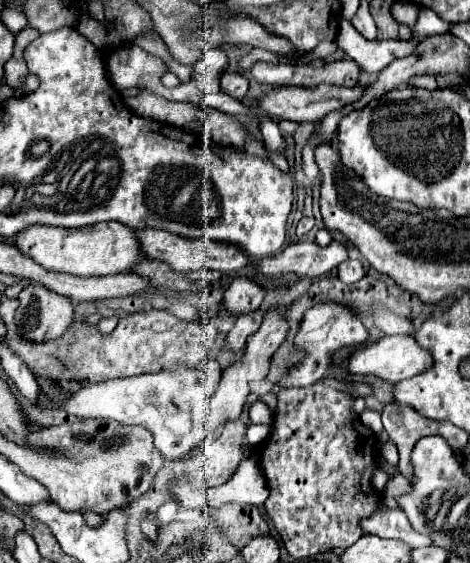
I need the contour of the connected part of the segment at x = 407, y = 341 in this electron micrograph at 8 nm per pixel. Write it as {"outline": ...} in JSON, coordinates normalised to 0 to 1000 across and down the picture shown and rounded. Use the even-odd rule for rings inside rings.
{"outline":[[[817,597],[804,611],[791,611],[783,618],[766,618],[745,632],[740,643],[740,657],[749,664],[791,664],[804,671],[817,671],[834,682],[847,682],[864,671],[877,671],[881,664],[898,664],[906,657],[915,657],[915,650],[923,647],[923,636],[911,629],[911,622],[902,622],[881,597]]]}

